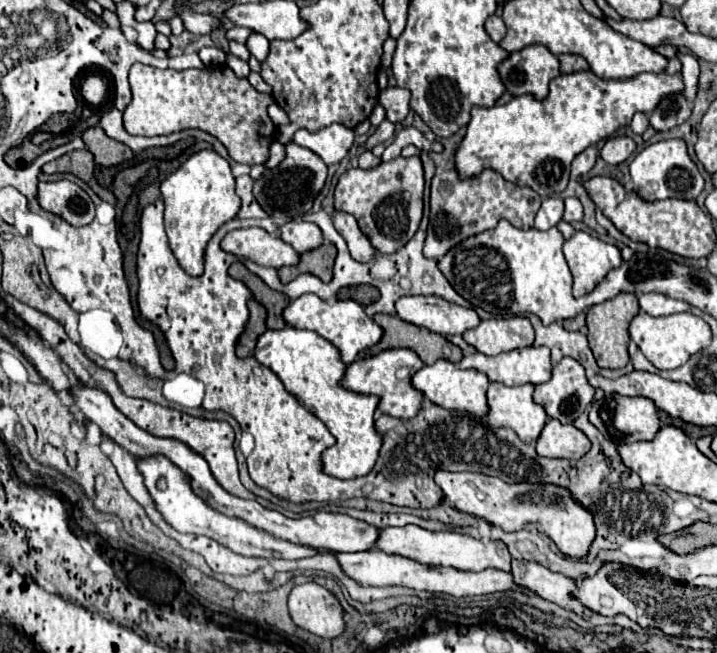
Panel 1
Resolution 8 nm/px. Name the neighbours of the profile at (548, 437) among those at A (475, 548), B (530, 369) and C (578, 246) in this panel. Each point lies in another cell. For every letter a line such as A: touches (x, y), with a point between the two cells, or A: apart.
A: apart
B: apart
C: apart

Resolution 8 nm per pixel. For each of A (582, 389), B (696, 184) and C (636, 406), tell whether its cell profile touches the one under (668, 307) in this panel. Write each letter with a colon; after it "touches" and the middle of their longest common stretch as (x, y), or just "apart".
A: apart
B: apart
C: apart

